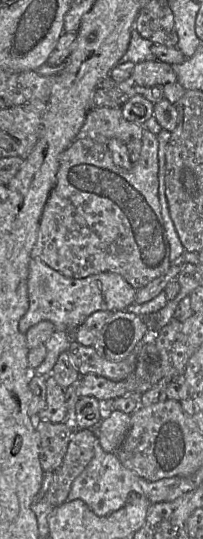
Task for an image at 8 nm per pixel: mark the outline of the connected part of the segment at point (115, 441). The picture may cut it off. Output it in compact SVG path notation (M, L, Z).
M112 410L103 413L103 419L96 428L99 443L108 453L116 453L131 427L131 415Z

